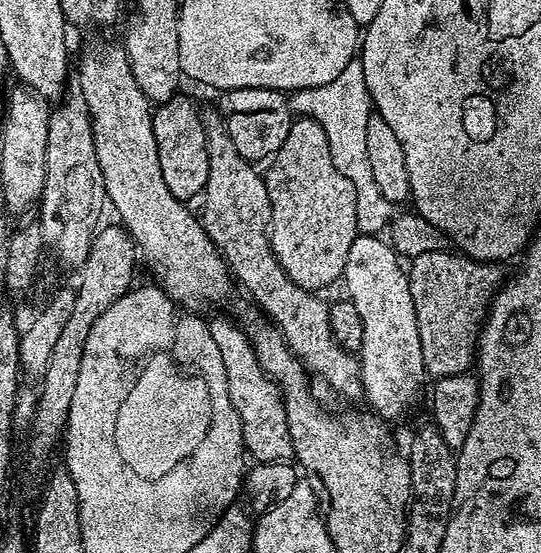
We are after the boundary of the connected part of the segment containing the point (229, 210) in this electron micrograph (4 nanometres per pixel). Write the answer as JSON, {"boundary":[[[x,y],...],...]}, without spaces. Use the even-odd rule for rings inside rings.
{"boundary":[[[215,106],[203,108],[200,111],[202,129],[206,129],[206,161],[210,161],[210,173],[206,173],[206,185],[202,202],[204,202],[204,215],[202,222],[206,233],[214,241],[217,251],[228,262],[228,270],[232,272],[233,280],[244,286],[244,291],[265,311],[267,318],[279,329],[286,341],[288,348],[295,353],[304,370],[316,375],[322,382],[328,383],[332,391],[337,391],[344,399],[360,399],[364,394],[364,386],[360,380],[360,361],[355,354],[344,350],[344,347],[334,337],[330,329],[330,317],[328,316],[328,303],[320,300],[321,296],[315,291],[307,291],[294,281],[282,269],[280,262],[272,252],[272,242],[268,240],[272,214],[270,213],[270,197],[266,193],[263,174],[255,171],[253,164],[238,153],[234,141],[230,141],[228,132],[224,130],[224,117]]]}

